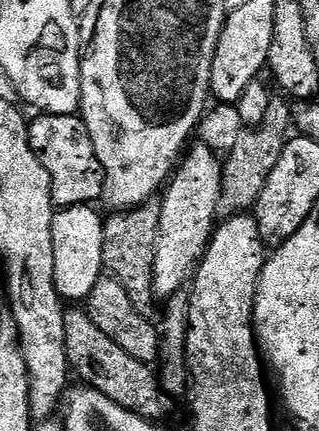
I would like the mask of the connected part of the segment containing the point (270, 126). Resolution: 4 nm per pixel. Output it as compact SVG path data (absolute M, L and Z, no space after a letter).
M273 96L270 108L266 112L266 120L260 126L241 129L234 148L222 162L222 188L220 189L219 213L231 216L253 209L270 176L274 172L274 164L278 164L278 156L282 156L282 148L289 137L290 127L294 122L294 110L289 99L284 96Z

